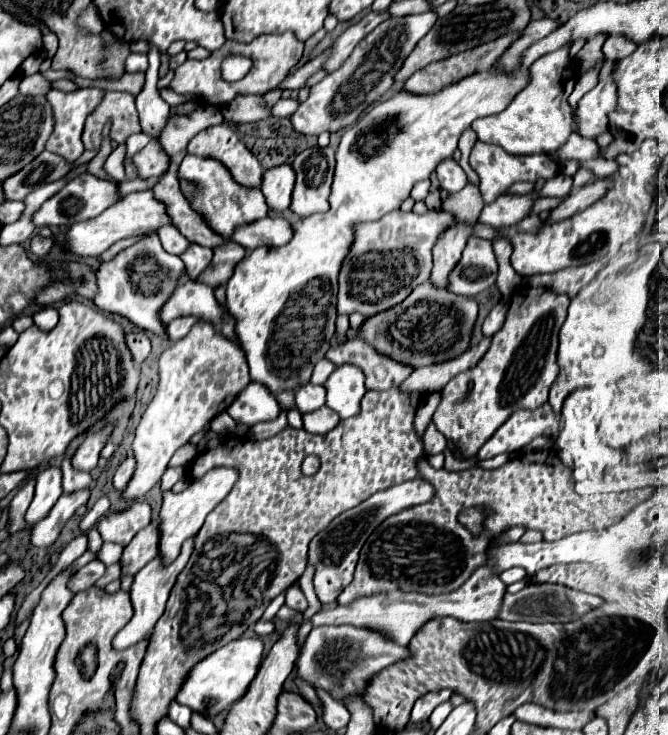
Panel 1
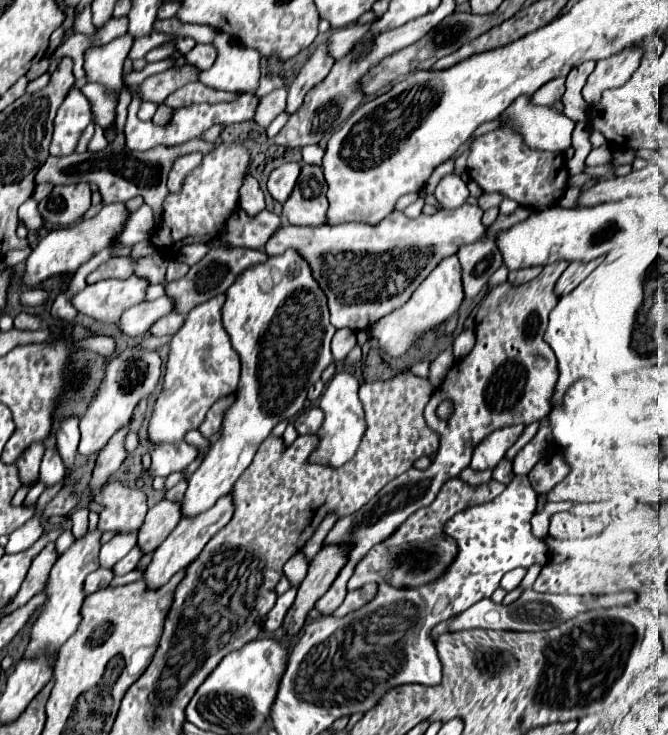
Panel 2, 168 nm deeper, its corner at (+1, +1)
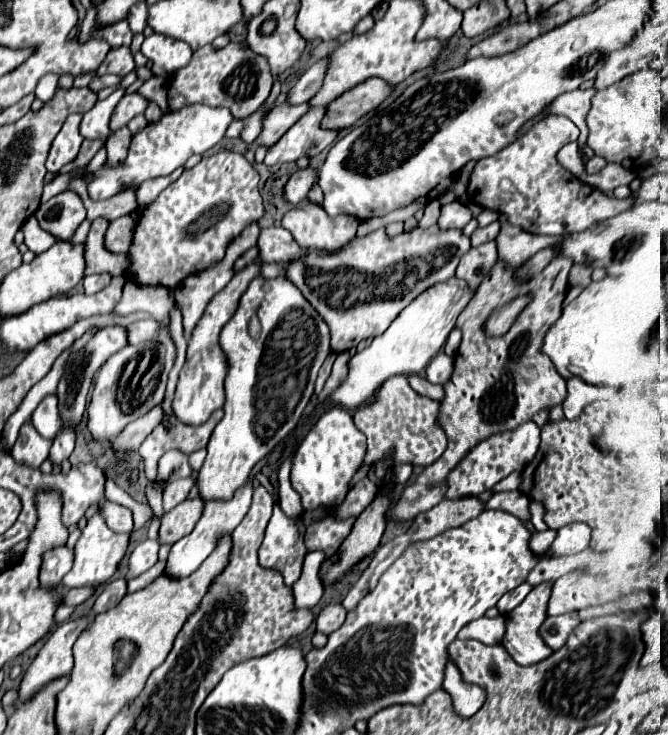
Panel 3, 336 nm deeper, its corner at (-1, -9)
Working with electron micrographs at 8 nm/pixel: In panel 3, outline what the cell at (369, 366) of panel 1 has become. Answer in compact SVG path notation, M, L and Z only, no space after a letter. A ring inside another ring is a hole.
M411 375L408 381L412 389L418 394L430 397L430 399L438 399L438 401L444 399L444 387L442 385L432 385L422 375ZM414 379L416 379L416 387L414 387Z

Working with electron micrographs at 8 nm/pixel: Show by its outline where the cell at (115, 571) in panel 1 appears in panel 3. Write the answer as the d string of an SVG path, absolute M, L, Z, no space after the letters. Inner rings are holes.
M150 539L140 543L140 545L136 545L136 549L130 555L130 565L128 565L126 579L138 577L144 571L148 571L158 561L158 547L160 547L160 543L150 541Z

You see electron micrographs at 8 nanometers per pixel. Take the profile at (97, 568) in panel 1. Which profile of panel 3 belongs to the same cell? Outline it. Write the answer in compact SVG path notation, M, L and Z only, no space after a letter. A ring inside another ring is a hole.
M116 579L106 583L106 587L102 587L102 591L94 601L94 613L104 613L116 607L124 599L124 595L126 595L126 579Z

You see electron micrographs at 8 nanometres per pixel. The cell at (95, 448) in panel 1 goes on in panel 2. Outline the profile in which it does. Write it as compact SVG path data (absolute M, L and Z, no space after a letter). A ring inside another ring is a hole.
M128 347L110 361L106 379L102 381L96 399L90 403L86 415L80 421L82 439L80 439L78 451L82 455L88 457L92 453L100 453L100 449L104 449L104 445L110 441L112 433L116 433L118 429L130 423L130 415L136 403L140 401L140 397L148 397L156 389L160 379L160 365L162 365L162 359L156 351L140 349L140 347Z

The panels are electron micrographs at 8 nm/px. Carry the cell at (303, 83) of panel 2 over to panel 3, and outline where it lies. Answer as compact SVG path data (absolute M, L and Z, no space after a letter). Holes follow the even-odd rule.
M280 95L274 103L274 109L264 119L264 129L256 137L254 145L258 145L258 147L274 145L306 111L308 111L308 103L302 103L302 107L286 107L286 103L282 103L282 95Z

